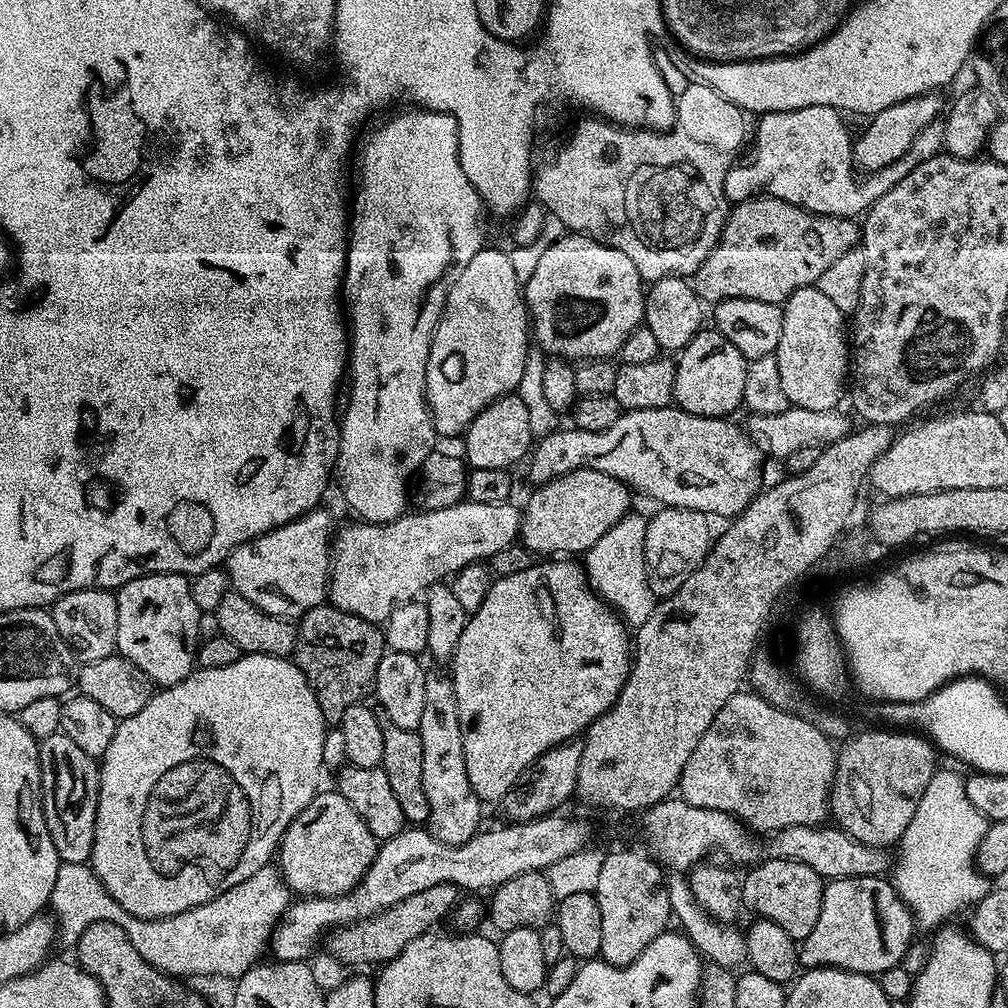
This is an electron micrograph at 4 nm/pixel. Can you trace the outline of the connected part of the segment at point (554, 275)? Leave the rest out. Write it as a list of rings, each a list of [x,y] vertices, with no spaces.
[[[565,234],[546,246],[530,280],[522,286],[524,303],[528,306],[530,332],[535,343],[549,357],[583,362],[603,360],[619,353],[622,342],[635,328],[644,323],[645,281],[638,274],[638,266],[622,254],[622,250],[607,248],[588,236]]]

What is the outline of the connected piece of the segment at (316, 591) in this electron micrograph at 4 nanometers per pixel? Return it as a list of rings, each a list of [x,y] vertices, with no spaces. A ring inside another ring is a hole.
[[[313,510],[235,548],[226,561],[231,591],[271,616],[299,618],[325,603],[332,567],[334,527],[328,512]]]

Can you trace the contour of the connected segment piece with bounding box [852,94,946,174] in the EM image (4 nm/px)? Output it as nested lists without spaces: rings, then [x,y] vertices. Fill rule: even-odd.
[[[939,95],[915,96],[906,98],[906,102],[898,102],[894,106],[886,106],[876,116],[867,121],[852,142],[852,163],[861,173],[877,172],[888,167],[890,162],[902,158],[912,148],[914,138],[924,126],[941,119],[946,104],[939,100]],[[941,111],[941,112],[940,112]],[[861,168],[861,169],[860,169]]]

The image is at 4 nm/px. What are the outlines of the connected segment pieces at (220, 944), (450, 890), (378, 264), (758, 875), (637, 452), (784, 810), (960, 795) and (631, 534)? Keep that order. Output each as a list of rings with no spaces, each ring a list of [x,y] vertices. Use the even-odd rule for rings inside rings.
[[[60,864],[49,900],[59,943],[75,949],[79,936],[94,922],[110,921],[126,932],[127,938],[150,966],[172,978],[184,976],[232,976],[239,978],[256,967],[269,947],[273,926],[292,900],[288,885],[273,865],[263,867],[245,882],[231,887],[218,898],[182,914],[164,919],[139,919],[122,909],[100,880],[91,865]],[[260,956],[260,957],[259,957]]]
[[[439,884],[430,886],[430,890],[422,890],[419,894],[410,894],[394,906],[376,912],[368,920],[359,920],[353,924],[345,924],[327,933],[328,952],[336,960],[344,964],[376,964],[383,966],[396,957],[414,938],[433,931],[444,919],[453,915],[454,909],[461,899],[461,889],[455,884]]]
[[[420,106],[409,107],[409,112],[400,112],[397,116],[389,118],[385,124],[380,124],[368,137],[363,140],[359,145],[358,151],[354,156],[354,164],[356,160],[356,180],[360,185],[356,188],[356,197],[351,197],[350,200],[350,223],[348,226],[348,257],[344,263],[344,282],[342,285],[342,296],[346,301],[346,316],[350,321],[350,359],[346,365],[347,371],[350,373],[350,380],[352,376],[352,393],[348,396],[348,409],[343,409],[342,419],[339,421],[340,425],[340,449],[338,450],[338,458],[336,459],[336,467],[334,469],[335,479],[340,479],[340,492],[344,495],[344,500],[357,512],[361,521],[369,524],[388,524],[391,520],[397,520],[399,516],[404,515],[408,504],[408,479],[415,477],[420,471],[420,464],[426,462],[426,458],[437,447],[436,440],[438,441],[438,433],[436,427],[432,424],[432,411],[428,408],[428,399],[424,396],[424,383],[426,382],[426,362],[430,354],[430,346],[432,345],[432,335],[436,329],[436,324],[440,321],[440,315],[444,312],[444,304],[448,300],[448,291],[450,286],[458,278],[458,274],[462,274],[462,270],[466,270],[466,266],[470,266],[470,258],[474,258],[474,254],[478,254],[480,248],[485,247],[486,240],[484,240],[484,216],[486,217],[486,209],[484,206],[483,198],[478,194],[478,190],[470,182],[470,178],[466,178],[466,174],[460,165],[460,125],[457,124],[456,119],[448,112],[430,112]]]
[[[761,860],[759,864],[749,867],[748,873],[743,873],[744,903],[749,909],[756,911],[757,917],[774,922],[790,934],[790,938],[797,942],[804,940],[810,930],[814,930],[818,922],[818,914],[822,910],[822,898],[824,897],[825,879],[819,876],[810,866],[793,860]]]
[[[675,406],[621,411],[618,422],[606,430],[591,432],[567,426],[548,433],[531,449],[528,476],[539,486],[576,468],[589,468],[618,478],[633,493],[657,500],[657,505],[707,512],[712,518],[735,518],[760,495],[766,456],[747,431],[732,422],[690,414]]]
[[[741,690],[718,710],[710,730],[690,754],[690,762],[680,775],[680,784],[688,784],[686,798],[706,810],[722,810],[736,817],[756,834],[781,832],[790,826],[820,826],[829,819],[832,783],[836,777],[837,745],[818,726],[793,712],[778,710],[751,690]]]
[[[938,770],[918,801],[918,810],[914,810],[914,818],[910,818],[910,826],[906,826],[906,834],[900,839],[898,851],[904,864],[916,864],[916,904],[914,903],[914,920],[924,928],[939,929],[947,925],[951,916],[960,911],[971,909],[990,890],[987,879],[978,878],[976,870],[976,851],[978,842],[982,842],[982,834],[986,834],[990,821],[978,810],[974,810],[974,802],[966,798],[965,777],[956,772]]]
[[[629,514],[620,521],[583,557],[582,567],[588,573],[588,582],[596,595],[615,610],[620,619],[628,626],[639,626],[650,618],[656,608],[658,597],[650,590],[648,571],[646,570],[646,526],[647,519],[642,515]]]

